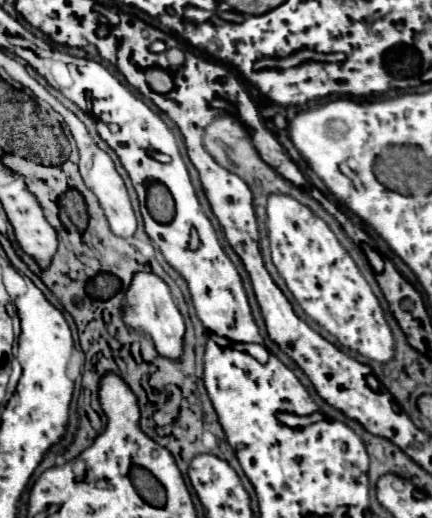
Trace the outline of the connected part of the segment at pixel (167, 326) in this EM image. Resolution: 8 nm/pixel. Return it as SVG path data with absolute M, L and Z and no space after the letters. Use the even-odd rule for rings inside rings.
M140 272L134 276L130 288L126 290L126 308L124 308L124 322L132 330L140 330L154 336L156 350L166 358L180 358L182 354L182 338L184 338L184 320L182 314L170 294L170 288L150 272ZM130 288L142 288L142 298L138 298L138 292ZM156 308L156 314L154 314Z

